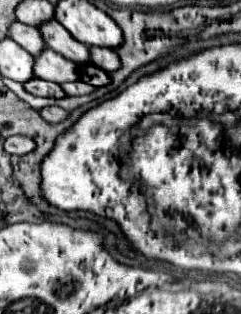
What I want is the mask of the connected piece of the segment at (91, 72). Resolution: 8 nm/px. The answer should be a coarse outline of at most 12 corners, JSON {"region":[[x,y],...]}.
{"region":[[78,65],[80,79],[90,85],[108,85],[110,77],[100,67]]}

